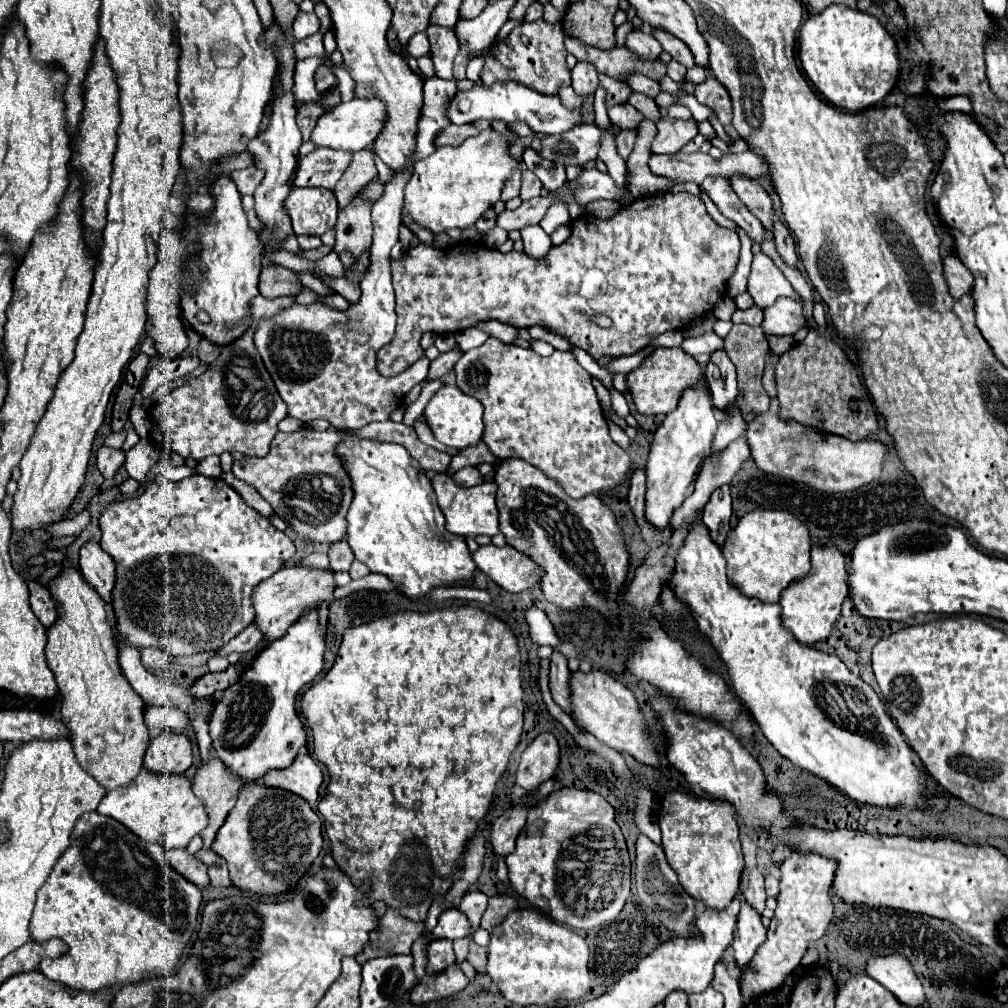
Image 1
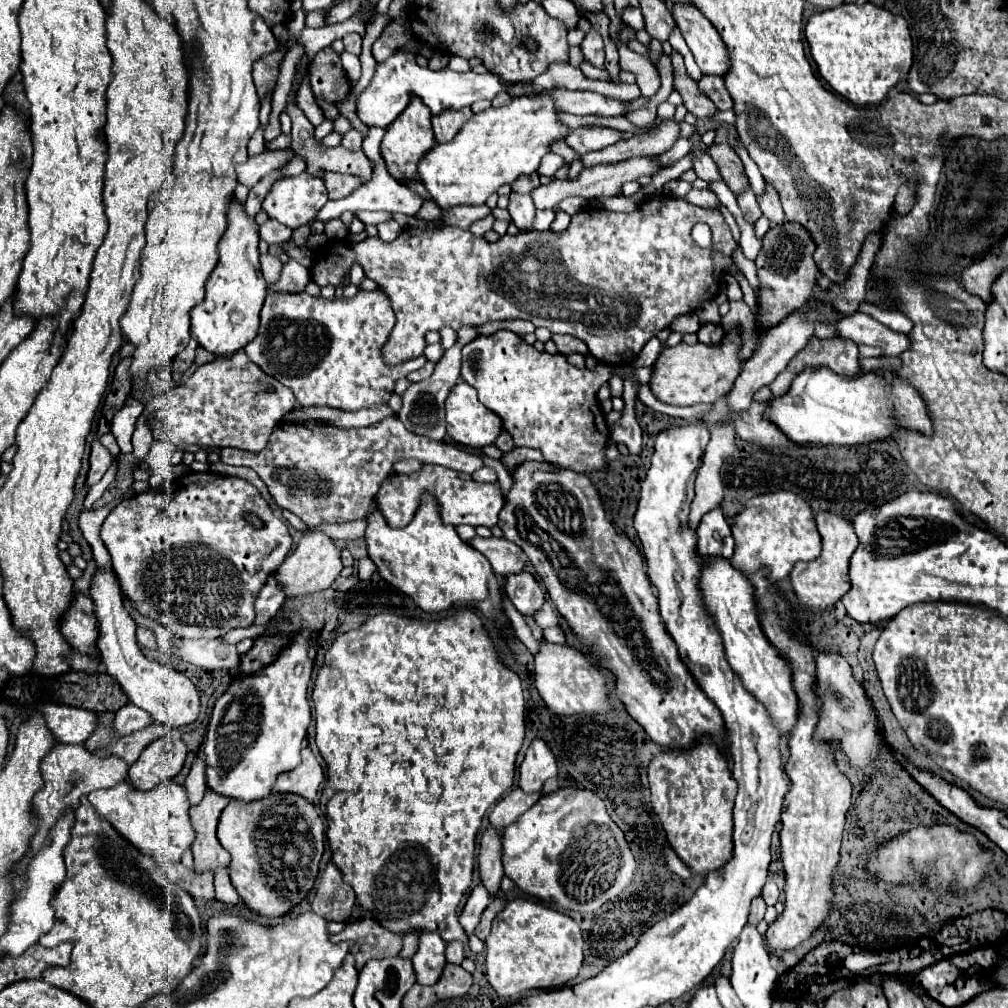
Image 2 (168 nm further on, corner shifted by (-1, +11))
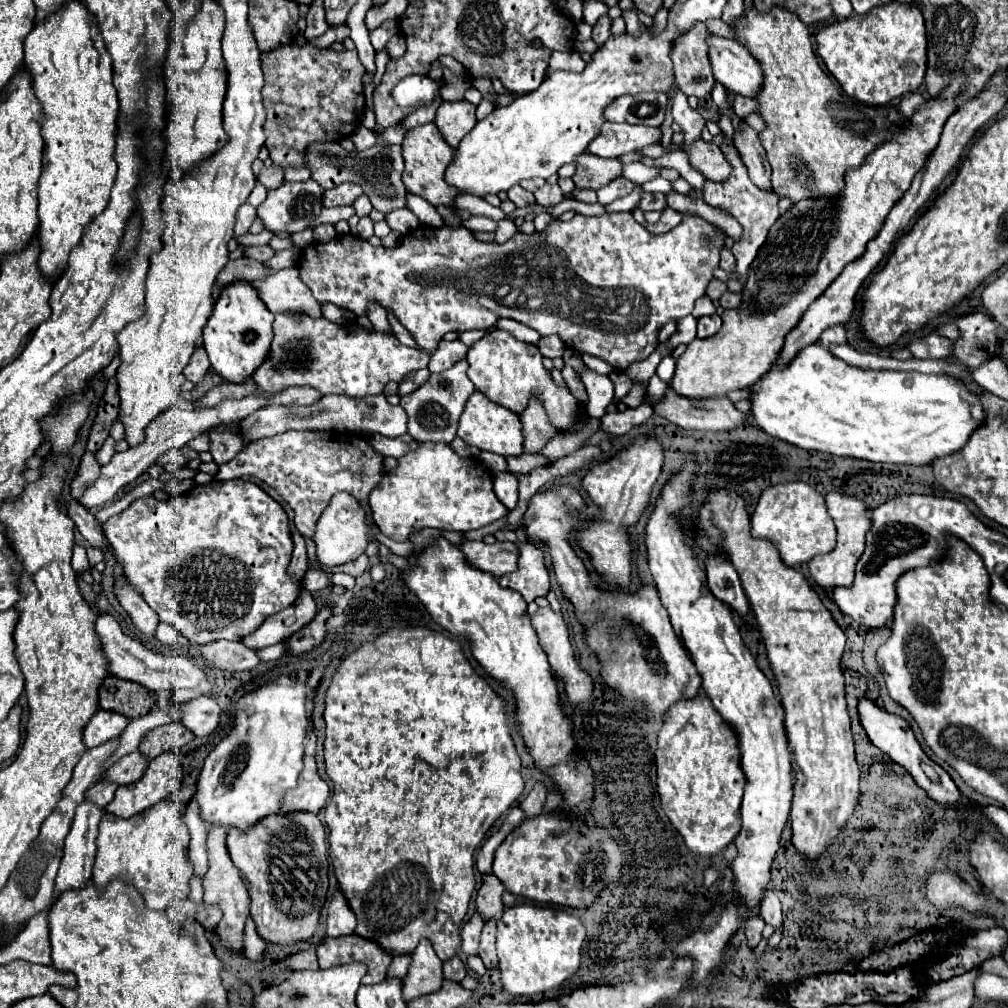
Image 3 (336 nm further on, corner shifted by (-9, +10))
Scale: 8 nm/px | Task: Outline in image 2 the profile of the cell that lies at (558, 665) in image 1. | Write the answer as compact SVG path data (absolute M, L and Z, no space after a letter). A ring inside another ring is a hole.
M526 569L520 573L506 575L504 591L522 615L532 615L544 603L544 591L540 589L534 575Z

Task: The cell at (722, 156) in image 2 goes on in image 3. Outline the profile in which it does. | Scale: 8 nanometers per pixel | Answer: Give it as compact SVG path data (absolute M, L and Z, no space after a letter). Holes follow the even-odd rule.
M698 140L690 148L686 148L686 146L682 146L682 148L688 152L690 164L694 168L698 168L708 180L724 182L724 178L730 176L732 166L728 166L728 160L724 158L724 152L714 142Z

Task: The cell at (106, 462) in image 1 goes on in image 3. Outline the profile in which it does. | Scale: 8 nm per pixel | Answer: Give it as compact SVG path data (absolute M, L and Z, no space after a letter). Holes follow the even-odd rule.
M86 452L82 456L80 462L80 470L76 474L76 478L70 484L70 494L78 500L80 494L84 494L84 490L88 490L88 486L92 486L92 482L100 476L100 464L96 462L96 452Z

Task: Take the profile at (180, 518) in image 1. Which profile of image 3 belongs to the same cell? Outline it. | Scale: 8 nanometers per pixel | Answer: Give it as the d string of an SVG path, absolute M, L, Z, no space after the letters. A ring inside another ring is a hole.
M230 480L230 482L208 482L204 486L196 486L194 490L190 490L188 494L184 496L172 496L168 500L156 500L154 496L144 496L144 498L138 498L134 500L124 512L112 516L110 520L106 520L102 524L102 530L104 530L104 536L116 556L116 562L122 564L124 568L124 576L128 578L130 586L134 590L138 590L138 594L146 600L146 604L160 616L162 622L170 624L172 628L176 628L180 634L184 634L188 640L196 642L196 644L208 644L212 640L240 640L248 634L252 634L254 630L258 630L258 626L272 614L288 608L298 592L300 592L300 582L296 584L292 578L286 576L286 568L288 568L288 562L290 562L290 554L292 554L292 534L290 534L290 526L288 526L288 516L286 512L282 510L282 506L272 500L260 486L256 486L254 482L250 480ZM222 562L238 562L234 564L236 568L234 570L226 570L222 566Z

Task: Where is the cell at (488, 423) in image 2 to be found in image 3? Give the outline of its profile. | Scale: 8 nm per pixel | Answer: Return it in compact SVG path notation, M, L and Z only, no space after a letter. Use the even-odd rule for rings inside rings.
M474 392L472 398L468 398L464 406L464 414L460 416L460 426L458 426L458 436L480 450L488 450L494 454L502 456L518 456L522 454L522 424L520 416L510 412L508 408L502 408L494 402L490 402L482 392Z

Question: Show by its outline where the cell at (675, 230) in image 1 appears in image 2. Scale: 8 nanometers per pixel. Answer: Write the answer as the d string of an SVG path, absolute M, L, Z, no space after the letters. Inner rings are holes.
M656 197L656 199L650 199L646 201L644 205L640 205L638 211L634 213L614 213L614 211L608 211L608 209L582 209L580 213L576 213L568 225L566 231L560 231L560 233L554 233L554 231L522 231L518 235L502 235L496 243L488 243L484 237L474 237L472 233L460 229L460 227L448 227L444 225L442 229L440 227L428 227L428 229L420 229L420 227L406 227L394 241L390 243L384 243L380 237L368 237L366 241L362 243L354 243L354 241L328 241L324 243L322 247L314 249L312 251L312 257L314 257L314 263L310 267L310 275L312 275L312 281L320 287L326 287L326 285L332 285L332 287L342 287L346 285L344 279L346 275L350 273L350 267L354 263L360 263L362 269L364 269L364 275L368 279L372 279L374 283L380 285L380 289L388 295L390 303L392 303L392 309L394 309L394 315L396 315L396 327L392 331L392 337L388 339L388 345L384 347L384 361L388 361L388 365L396 365L400 361L408 361L408 359L416 359L422 355L424 347L426 347L426 341L424 341L424 335L428 331L440 331L442 327L452 327L452 329L460 329L464 325L484 325L488 321L502 321L502 319L528 319L532 321L536 327L546 327L550 329L552 333L566 333L566 335L572 335L580 341L586 343L588 351L604 365L610 365L610 367L624 367L624 365L630 365L634 361L634 357L642 351L642 347L646 345L646 341L650 337L654 337L658 331L666 329L678 315L686 315L686 313L694 313L696 307L698 307L698 301L708 301L708 299L714 299L716 293L718 293L718 283L716 279L712 277L712 259L710 259L710 253L712 249L702 249L694 243L690 231L696 223L708 223L710 231L712 231L712 249L724 253L726 257L732 257L734 249L736 249L736 241L730 233L730 227L726 225L724 217L720 211L714 211L714 209L702 209L702 207L696 207L696 205L690 205L686 203L684 199L672 199L672 197ZM530 265L548 265L540 271L540 277L530 277Z

